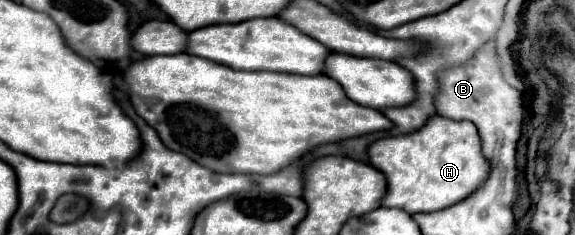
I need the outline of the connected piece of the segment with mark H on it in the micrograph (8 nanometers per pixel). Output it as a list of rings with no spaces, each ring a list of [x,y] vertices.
[[[434,115],[434,119],[416,133],[378,139],[368,147],[368,157],[388,181],[382,207],[398,207],[410,215],[440,211],[468,199],[490,171],[474,123],[452,121],[440,115]]]

